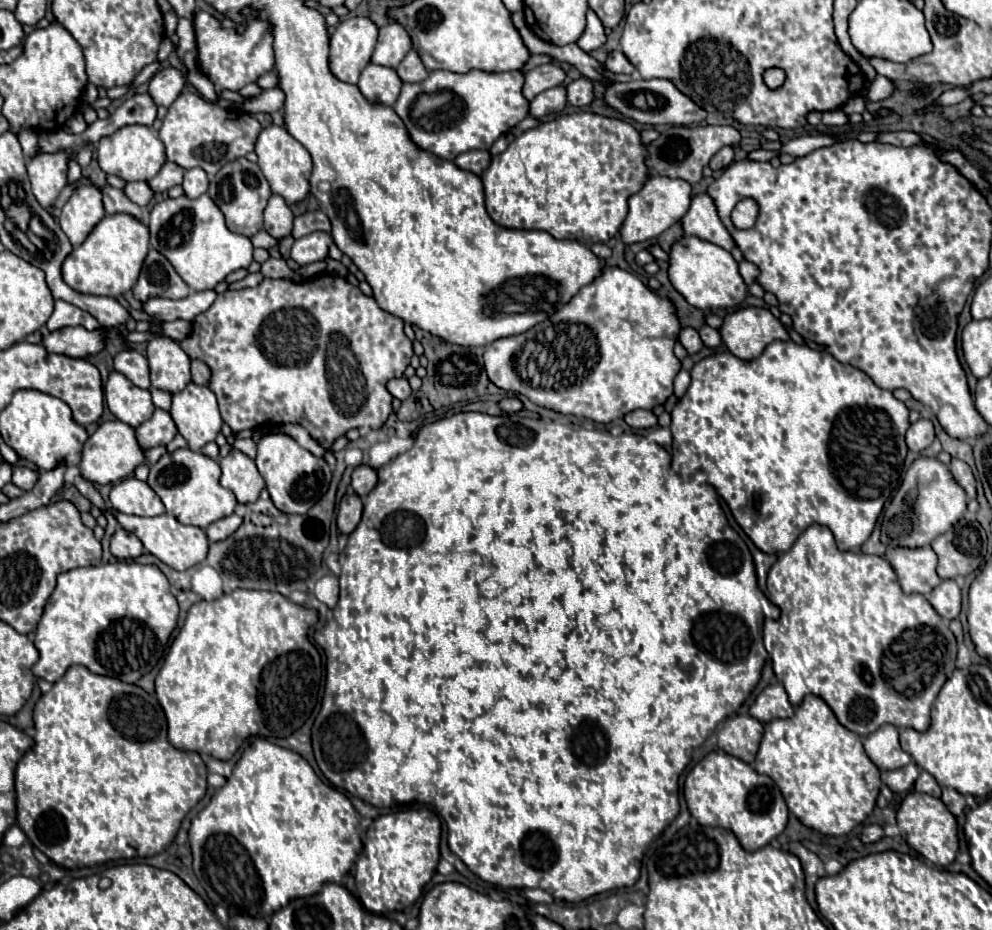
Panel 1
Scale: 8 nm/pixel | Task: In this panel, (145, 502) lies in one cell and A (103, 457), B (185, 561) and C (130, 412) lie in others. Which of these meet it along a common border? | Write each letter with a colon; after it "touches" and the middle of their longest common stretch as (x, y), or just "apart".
A: touches (122, 478)
B: touches (134, 514)
C: apart

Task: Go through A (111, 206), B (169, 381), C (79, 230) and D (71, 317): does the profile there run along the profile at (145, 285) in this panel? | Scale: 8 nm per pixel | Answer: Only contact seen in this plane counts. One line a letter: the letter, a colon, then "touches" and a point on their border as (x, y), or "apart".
A: apart
B: apart
C: apart
D: apart

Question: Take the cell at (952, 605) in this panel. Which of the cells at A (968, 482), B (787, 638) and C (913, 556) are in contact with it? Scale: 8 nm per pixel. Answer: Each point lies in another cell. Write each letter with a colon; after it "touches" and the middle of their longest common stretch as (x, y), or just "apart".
A: apart
B: touches (936, 610)
C: touches (934, 588)

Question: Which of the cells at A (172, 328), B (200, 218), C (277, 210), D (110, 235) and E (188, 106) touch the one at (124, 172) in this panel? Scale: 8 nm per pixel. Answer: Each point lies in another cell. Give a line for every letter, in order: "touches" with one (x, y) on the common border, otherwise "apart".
A: apart
B: apart
C: apart
D: apart
E: touches (163, 144)

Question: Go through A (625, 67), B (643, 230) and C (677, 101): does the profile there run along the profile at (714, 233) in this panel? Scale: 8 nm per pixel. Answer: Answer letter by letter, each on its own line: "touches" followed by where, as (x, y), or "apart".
A: apart
B: touches (688, 208)
C: apart

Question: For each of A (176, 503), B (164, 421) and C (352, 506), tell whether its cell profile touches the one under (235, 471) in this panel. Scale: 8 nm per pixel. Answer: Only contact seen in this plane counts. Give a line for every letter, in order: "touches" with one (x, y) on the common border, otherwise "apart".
A: touches (224, 486)
B: apart
C: apart

